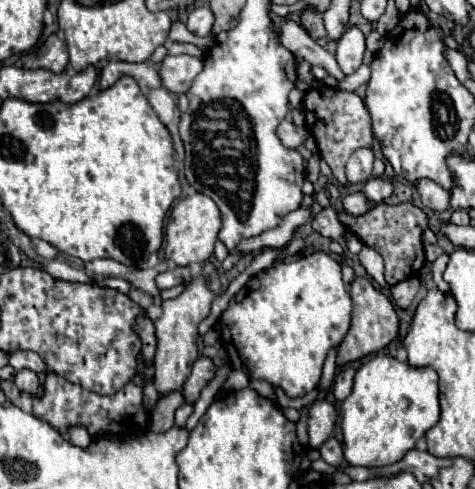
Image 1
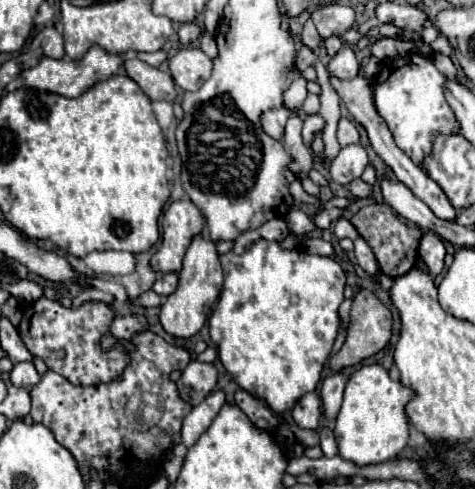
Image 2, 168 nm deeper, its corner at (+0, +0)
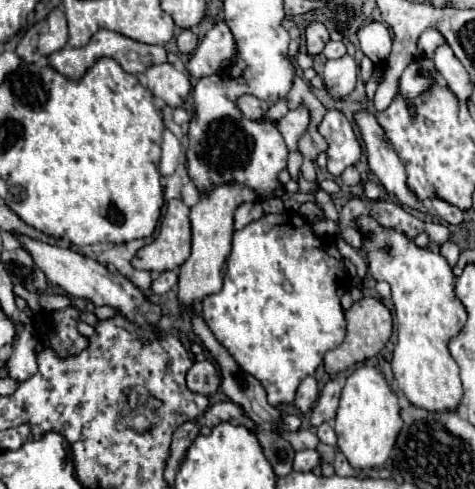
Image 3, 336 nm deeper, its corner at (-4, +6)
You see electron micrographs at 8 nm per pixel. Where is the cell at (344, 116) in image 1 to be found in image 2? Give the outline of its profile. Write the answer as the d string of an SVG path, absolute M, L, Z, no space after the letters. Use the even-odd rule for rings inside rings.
M340 118L338 122L338 142L340 148L348 146L348 144L360 144L360 132L356 130L356 124L350 118Z

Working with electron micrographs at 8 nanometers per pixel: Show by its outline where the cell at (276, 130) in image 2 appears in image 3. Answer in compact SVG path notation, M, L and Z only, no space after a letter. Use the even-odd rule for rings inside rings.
M250 94L240 96L240 98L236 100L236 106L238 106L238 108L242 110L242 114L246 114L246 118L250 118L250 120L260 118L260 116L268 110L268 104L266 104L264 100L258 100L258 98L250 96Z

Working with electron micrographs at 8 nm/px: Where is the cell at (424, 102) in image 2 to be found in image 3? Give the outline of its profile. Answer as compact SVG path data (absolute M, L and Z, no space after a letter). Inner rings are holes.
M414 60L400 76L400 86L398 92L406 98L406 100L414 100L418 94L426 92L430 88L430 84L436 78L436 68L430 60ZM420 68L428 68L432 72L432 78L424 78L420 74Z

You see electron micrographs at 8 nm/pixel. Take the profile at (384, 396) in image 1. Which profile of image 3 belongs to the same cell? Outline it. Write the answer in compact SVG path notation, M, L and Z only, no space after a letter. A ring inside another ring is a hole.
M358 366L346 380L340 396L340 406L334 420L338 448L348 458L352 468L370 470L382 466L396 442L402 428L400 406L396 394L390 390L386 378L372 366Z

